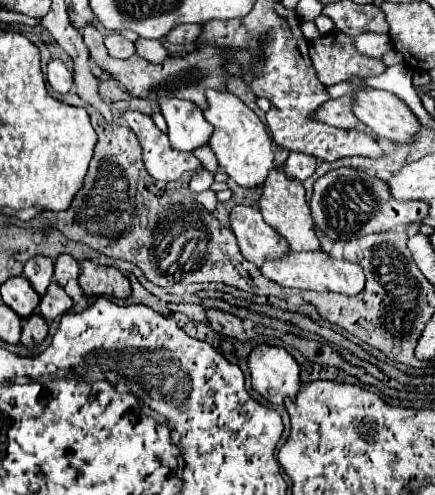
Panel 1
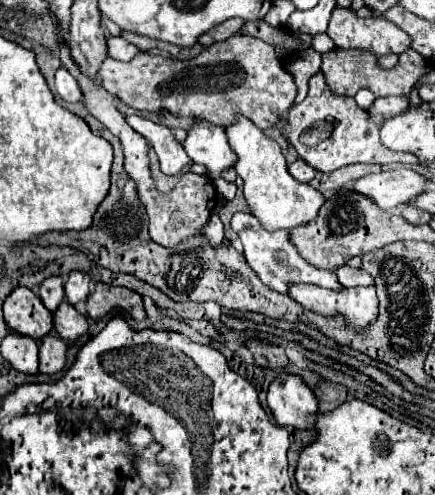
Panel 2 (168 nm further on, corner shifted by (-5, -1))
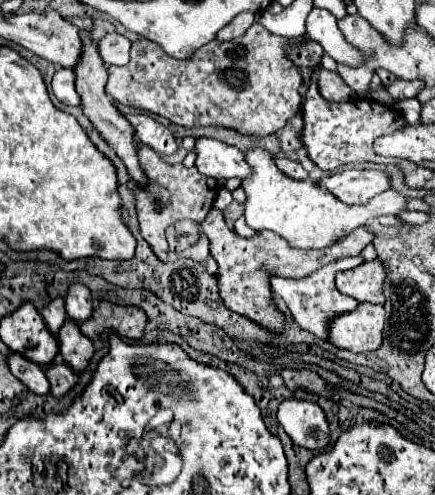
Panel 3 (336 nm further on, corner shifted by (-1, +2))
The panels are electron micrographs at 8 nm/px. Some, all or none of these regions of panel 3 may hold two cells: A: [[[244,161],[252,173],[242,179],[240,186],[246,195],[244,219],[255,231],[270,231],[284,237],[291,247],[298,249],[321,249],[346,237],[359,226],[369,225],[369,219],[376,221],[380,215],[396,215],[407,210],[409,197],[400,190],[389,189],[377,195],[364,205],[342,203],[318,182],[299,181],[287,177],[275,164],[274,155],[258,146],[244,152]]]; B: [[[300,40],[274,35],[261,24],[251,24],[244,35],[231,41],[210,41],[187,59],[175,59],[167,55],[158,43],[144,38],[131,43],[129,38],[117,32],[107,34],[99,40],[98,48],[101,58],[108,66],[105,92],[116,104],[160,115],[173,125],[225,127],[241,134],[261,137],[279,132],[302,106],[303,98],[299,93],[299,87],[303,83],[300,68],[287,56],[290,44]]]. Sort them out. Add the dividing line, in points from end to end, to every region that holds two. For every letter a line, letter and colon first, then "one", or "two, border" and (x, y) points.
A: one
B: two, border (132, 43), (129, 50), (129, 60), (125, 64), (110, 64), (108, 66)

